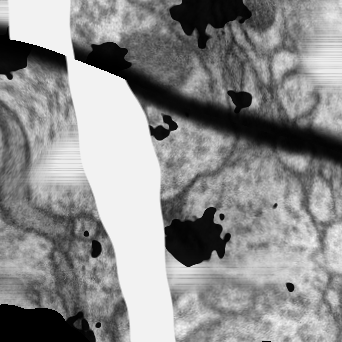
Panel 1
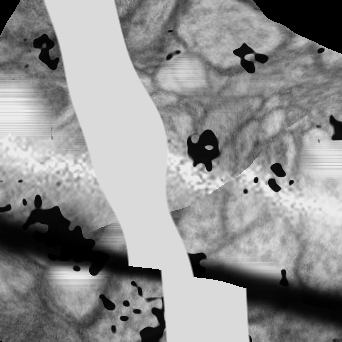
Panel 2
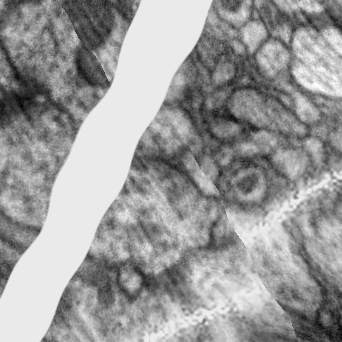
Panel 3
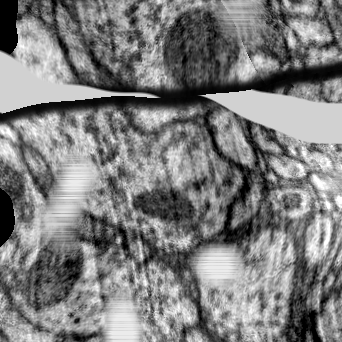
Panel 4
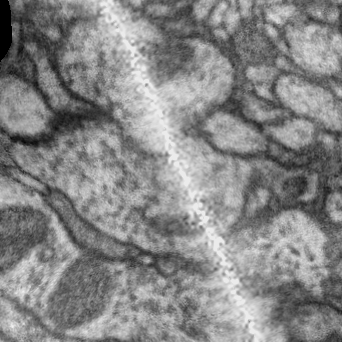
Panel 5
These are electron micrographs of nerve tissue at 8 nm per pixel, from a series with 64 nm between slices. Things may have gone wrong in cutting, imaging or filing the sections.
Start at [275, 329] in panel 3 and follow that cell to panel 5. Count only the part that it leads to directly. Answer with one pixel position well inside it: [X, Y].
[290, 250]

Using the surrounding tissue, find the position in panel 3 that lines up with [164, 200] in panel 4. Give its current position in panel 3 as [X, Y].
[150, 225]

